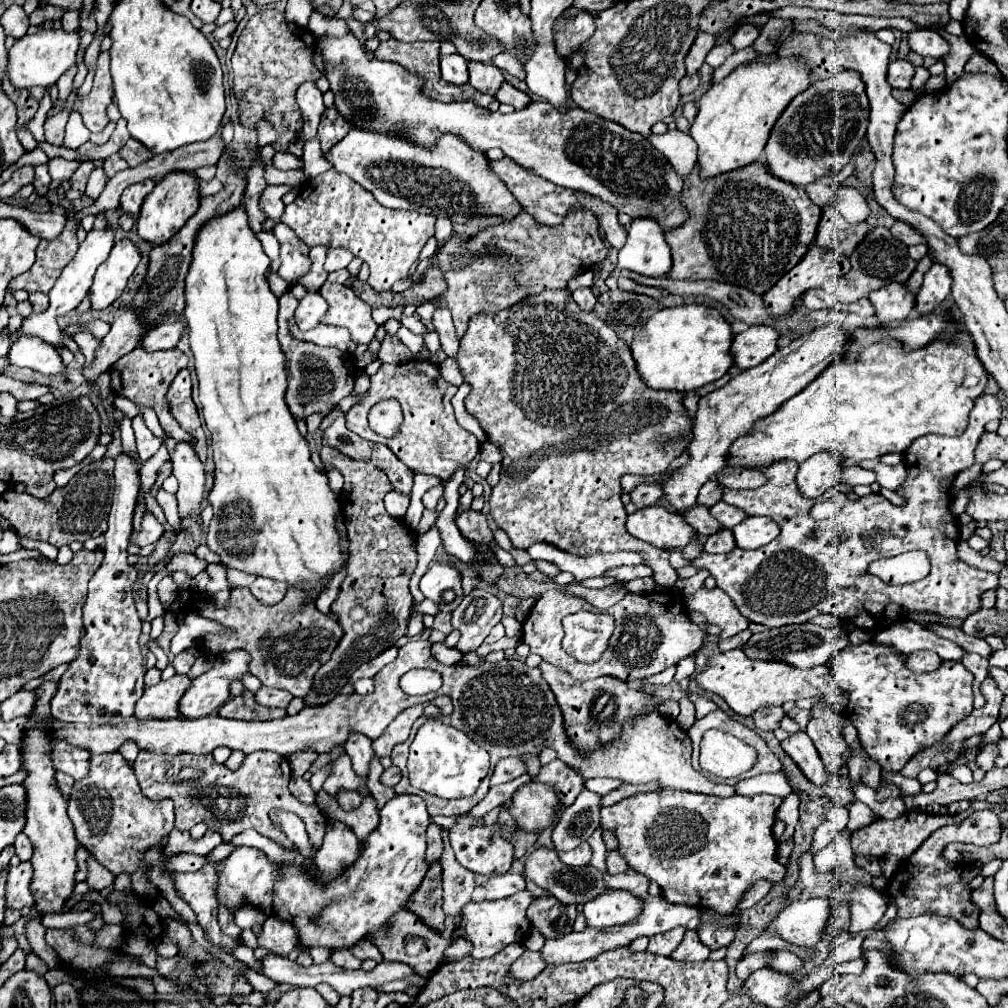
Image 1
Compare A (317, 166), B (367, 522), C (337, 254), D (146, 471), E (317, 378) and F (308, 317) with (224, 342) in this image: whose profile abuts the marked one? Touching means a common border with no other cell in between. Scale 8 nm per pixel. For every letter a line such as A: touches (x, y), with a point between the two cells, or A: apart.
A: apart
B: touches (339, 503)
C: apart
D: apart
E: touches (279, 341)
F: apart

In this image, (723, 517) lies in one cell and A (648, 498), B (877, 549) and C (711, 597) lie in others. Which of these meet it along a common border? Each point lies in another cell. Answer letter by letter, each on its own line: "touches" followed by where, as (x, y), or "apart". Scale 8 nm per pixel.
A: apart
B: touches (735, 506)
C: apart

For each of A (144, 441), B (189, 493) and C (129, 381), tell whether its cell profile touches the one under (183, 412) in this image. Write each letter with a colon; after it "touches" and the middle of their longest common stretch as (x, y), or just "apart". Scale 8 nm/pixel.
A: apart
B: touches (198, 456)
C: touches (172, 414)

